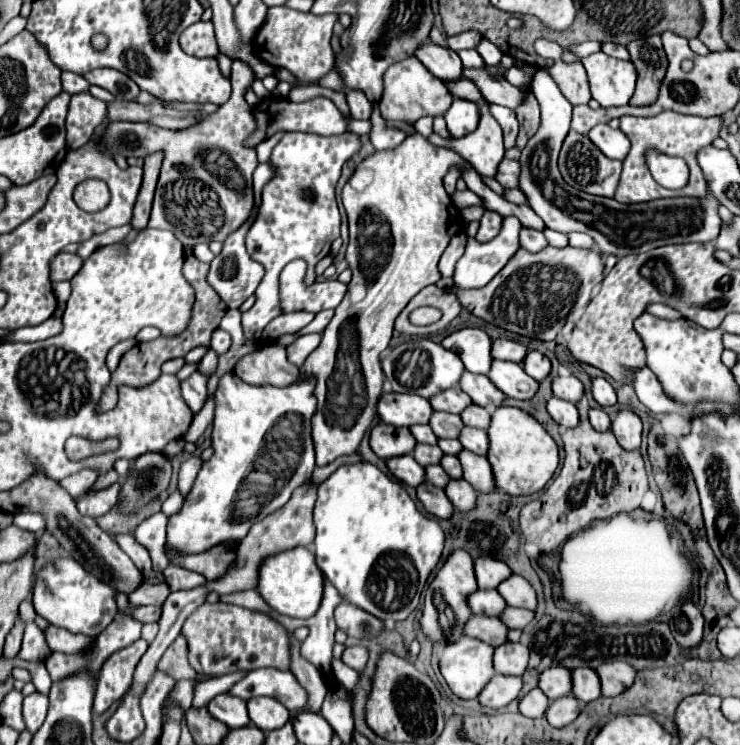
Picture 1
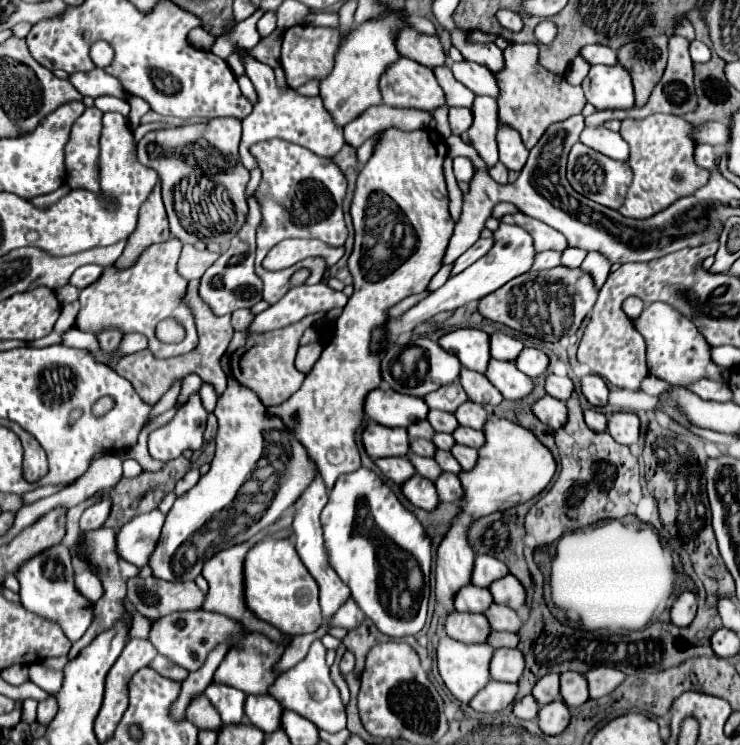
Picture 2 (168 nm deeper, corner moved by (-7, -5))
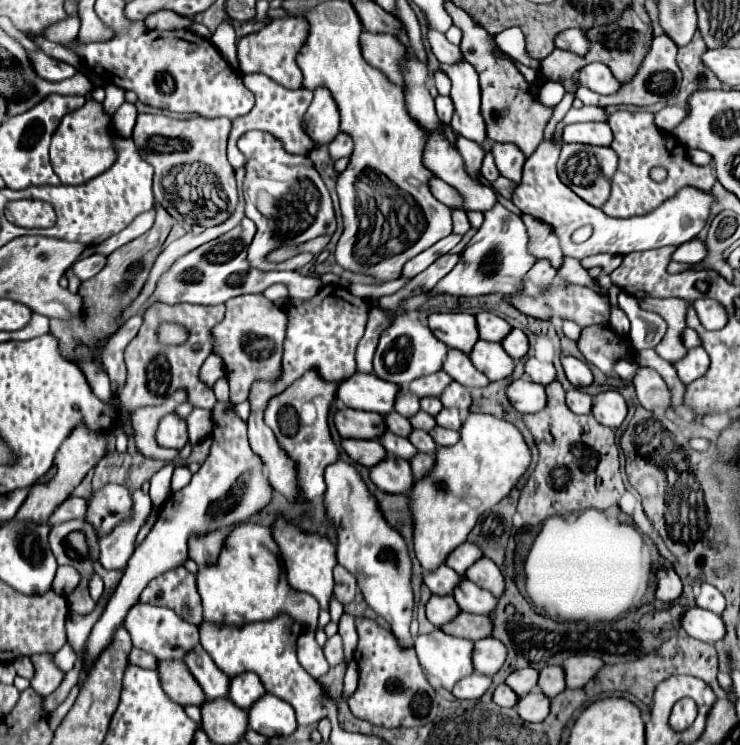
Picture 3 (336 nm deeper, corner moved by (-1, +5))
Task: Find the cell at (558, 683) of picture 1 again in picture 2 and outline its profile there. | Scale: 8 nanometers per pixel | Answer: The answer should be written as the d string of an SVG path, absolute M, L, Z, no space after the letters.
M546 674L540 678L532 690L532 696L540 702L540 706L546 706L548 702L554 702L560 698L560 674Z

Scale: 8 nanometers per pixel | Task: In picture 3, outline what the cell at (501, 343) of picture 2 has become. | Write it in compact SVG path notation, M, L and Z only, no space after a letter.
M478 312L476 314L476 324L478 324L480 338L490 340L490 342L500 342L512 330L510 324L504 318L500 318L492 312Z

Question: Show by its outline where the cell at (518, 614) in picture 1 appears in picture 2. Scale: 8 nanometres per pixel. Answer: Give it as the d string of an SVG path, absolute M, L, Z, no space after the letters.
M492 604L486 610L486 618L488 618L492 630L504 630L504 632L518 632L520 626L524 624L524 620L518 616L518 612L510 610L508 606L500 606L500 604Z

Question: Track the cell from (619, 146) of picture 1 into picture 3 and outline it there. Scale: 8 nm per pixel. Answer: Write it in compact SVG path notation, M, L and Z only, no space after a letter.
M578 122L568 124L562 134L566 144L592 144L592 146L610 146L612 130L606 122Z

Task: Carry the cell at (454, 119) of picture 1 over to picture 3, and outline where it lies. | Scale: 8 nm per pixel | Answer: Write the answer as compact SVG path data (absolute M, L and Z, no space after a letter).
M438 96L436 98L436 114L444 124L450 124L450 118L454 114L454 104L452 104L450 96Z

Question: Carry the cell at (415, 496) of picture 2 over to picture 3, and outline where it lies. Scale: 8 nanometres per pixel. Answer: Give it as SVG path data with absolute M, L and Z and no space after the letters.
M386 456L374 464L370 468L370 480L378 490L390 494L406 494L414 484L408 460L402 460L398 456Z

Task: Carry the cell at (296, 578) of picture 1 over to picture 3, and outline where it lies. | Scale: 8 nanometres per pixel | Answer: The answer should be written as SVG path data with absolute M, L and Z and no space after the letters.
M244 522L232 528L226 536L218 560L210 566L200 566L196 572L198 594L204 604L204 620L216 624L246 624L270 620L280 612L304 622L310 630L318 628L320 604L306 592L294 592L282 576L280 552L268 526Z

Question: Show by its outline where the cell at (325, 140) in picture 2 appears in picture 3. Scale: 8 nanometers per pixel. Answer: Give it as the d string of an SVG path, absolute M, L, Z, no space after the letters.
M246 74L244 76L244 86L256 96L256 106L252 108L250 114L232 120L232 130L230 130L230 140L228 140L228 162L232 164L232 168L238 170L246 164L246 156L238 150L236 142L248 130L264 130L264 132L272 134L274 138L278 138L282 142L282 146L290 154L300 154L300 156L310 154L314 144L302 128L302 116L306 114L306 110L312 102L312 92L306 90L306 88L288 90L288 88L276 84L272 78L268 78L264 74Z

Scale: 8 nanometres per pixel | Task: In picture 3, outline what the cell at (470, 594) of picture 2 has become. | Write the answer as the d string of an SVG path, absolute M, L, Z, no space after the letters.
M442 564L434 572L426 572L422 580L430 588L432 594L444 596L444 594L452 594L452 590L458 586L458 580L462 580L462 576L456 574L452 568Z

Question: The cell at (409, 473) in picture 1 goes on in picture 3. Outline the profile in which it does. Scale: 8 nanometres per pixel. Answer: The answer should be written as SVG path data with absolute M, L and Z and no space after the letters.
M344 438L342 450L356 462L366 468L374 466L386 456L386 450L378 440L358 440L358 438Z

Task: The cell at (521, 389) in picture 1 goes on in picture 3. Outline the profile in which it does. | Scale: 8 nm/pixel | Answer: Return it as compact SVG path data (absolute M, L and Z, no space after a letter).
M478 340L470 354L472 364L488 376L488 380L508 378L514 370L514 360L500 348L498 342Z

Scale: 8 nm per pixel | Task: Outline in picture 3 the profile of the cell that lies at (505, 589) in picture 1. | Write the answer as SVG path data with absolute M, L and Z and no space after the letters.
M482 556L478 562L474 562L466 574L464 574L468 580L472 580L474 584L478 584L480 588L486 588L490 590L496 598L502 596L504 592L504 576L500 572L500 568L486 556Z

